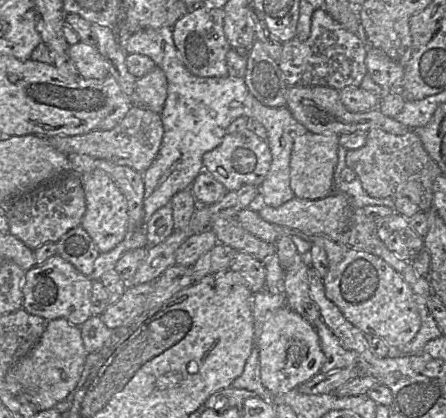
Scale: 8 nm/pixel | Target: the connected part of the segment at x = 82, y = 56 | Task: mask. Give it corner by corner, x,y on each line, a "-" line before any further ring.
79,41
70,45
67,52
84,79
104,79
109,75
108,65
96,47

